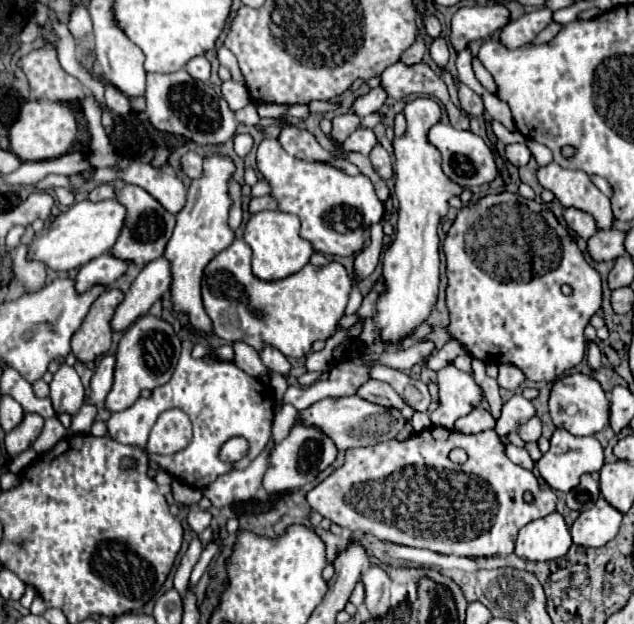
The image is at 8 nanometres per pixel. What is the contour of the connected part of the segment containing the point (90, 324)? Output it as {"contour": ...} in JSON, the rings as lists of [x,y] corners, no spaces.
{"contour":[[[114,289],[114,291],[102,293],[96,299],[86,319],[82,321],[80,329],[72,335],[72,353],[76,361],[88,365],[110,349],[112,331],[108,321],[114,313],[114,307],[122,301],[122,297],[124,295],[118,289]]]}

